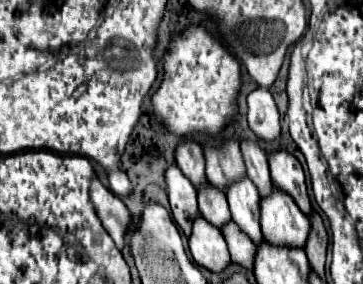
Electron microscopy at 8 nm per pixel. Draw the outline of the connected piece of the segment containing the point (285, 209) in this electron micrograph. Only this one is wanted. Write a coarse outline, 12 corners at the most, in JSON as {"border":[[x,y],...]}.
{"border":[[278,187],[260,199],[266,241],[304,247],[308,217]]}

